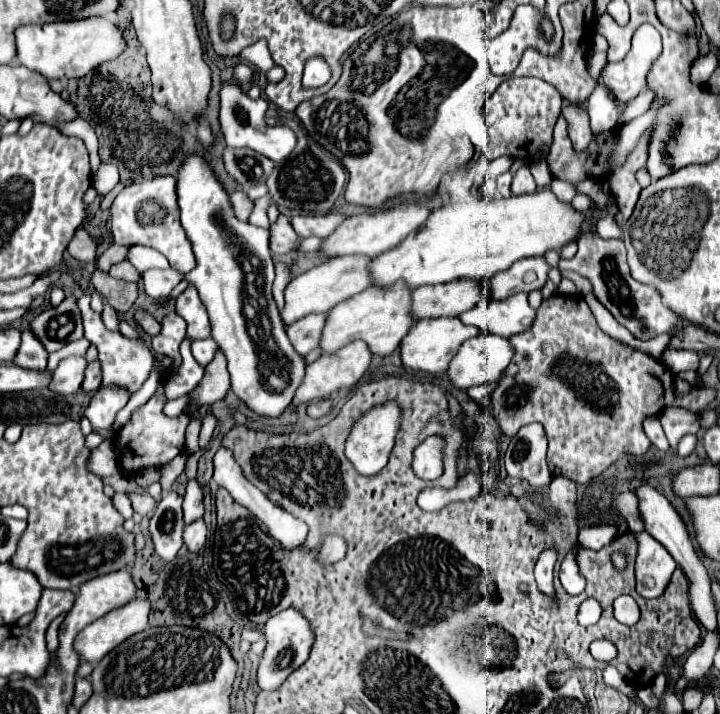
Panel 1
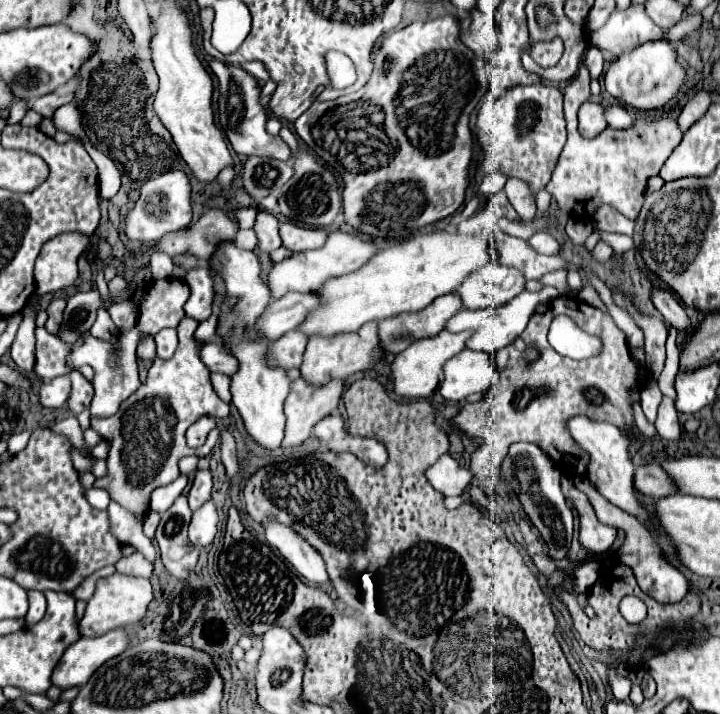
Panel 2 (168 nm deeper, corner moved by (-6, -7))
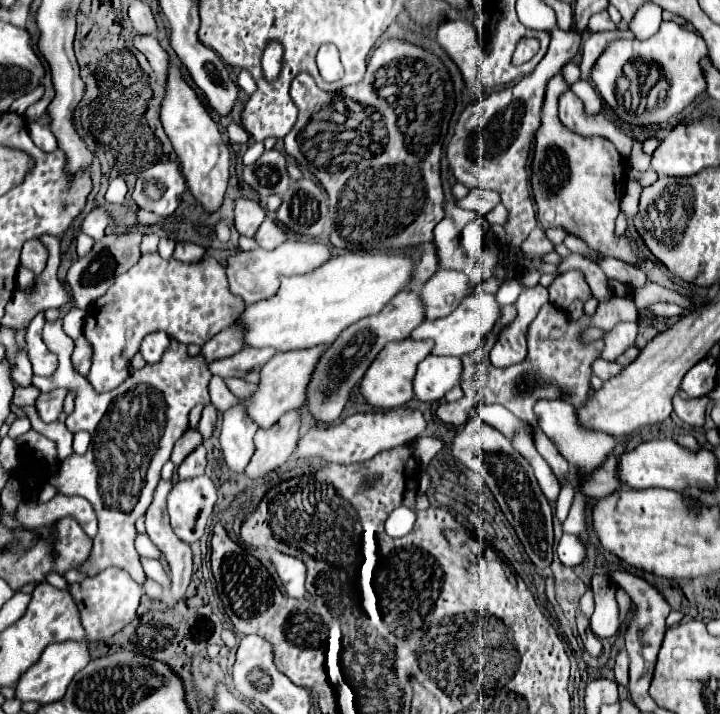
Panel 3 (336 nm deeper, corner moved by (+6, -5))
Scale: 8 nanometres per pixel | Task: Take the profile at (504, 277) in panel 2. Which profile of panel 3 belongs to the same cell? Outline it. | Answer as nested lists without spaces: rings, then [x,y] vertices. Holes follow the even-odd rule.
[[[438,269],[436,275],[422,287],[420,295],[426,305],[426,319],[438,319],[452,313],[476,285],[470,283],[466,271]]]

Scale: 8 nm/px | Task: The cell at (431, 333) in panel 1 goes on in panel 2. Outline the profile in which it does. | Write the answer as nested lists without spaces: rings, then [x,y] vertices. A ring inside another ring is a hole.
[[[440,331],[436,337],[428,337],[428,339],[418,339],[414,341],[408,349],[404,349],[402,353],[396,355],[396,359],[390,365],[392,371],[392,391],[400,397],[408,397],[408,399],[426,399],[430,397],[440,381],[442,381],[442,365],[454,357],[456,353],[460,353],[466,347],[466,339],[470,337],[468,331],[464,333],[448,333],[448,331]]]

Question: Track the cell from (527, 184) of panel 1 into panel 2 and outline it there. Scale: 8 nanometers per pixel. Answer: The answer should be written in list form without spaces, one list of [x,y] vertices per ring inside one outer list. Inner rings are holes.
[[[508,179],[506,185],[504,185],[504,193],[506,193],[510,205],[518,211],[518,215],[524,221],[530,221],[530,219],[536,217],[534,197],[532,197],[528,185],[524,185],[524,181],[520,181],[520,179]]]

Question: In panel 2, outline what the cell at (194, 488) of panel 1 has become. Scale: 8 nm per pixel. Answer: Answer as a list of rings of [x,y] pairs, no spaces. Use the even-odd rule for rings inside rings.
[[[198,469],[194,475],[194,483],[192,489],[188,493],[188,501],[190,501],[190,509],[198,509],[204,501],[210,499],[210,489],[212,489],[212,473],[210,469]]]

